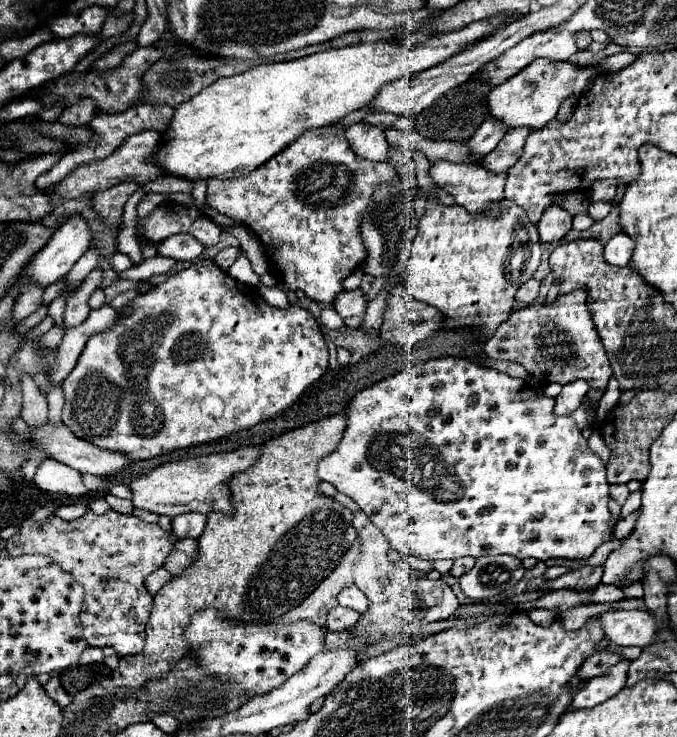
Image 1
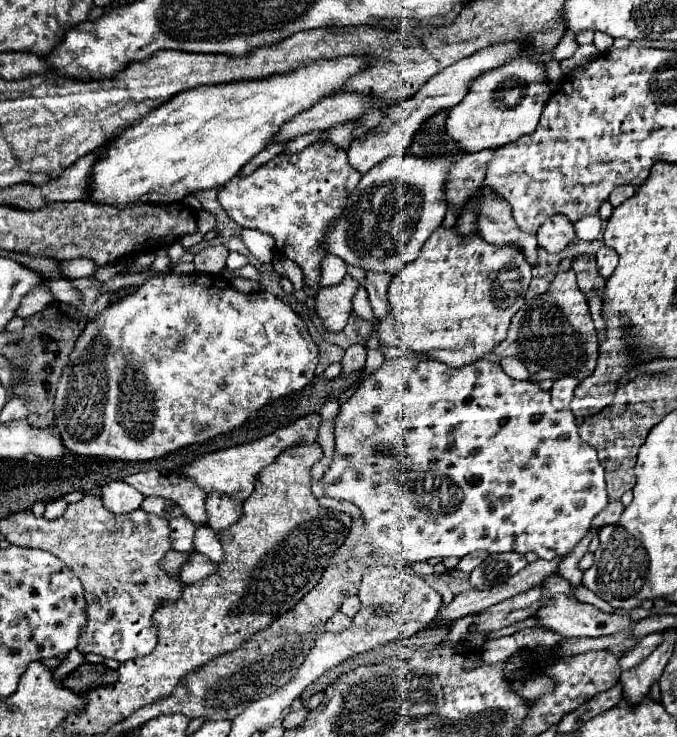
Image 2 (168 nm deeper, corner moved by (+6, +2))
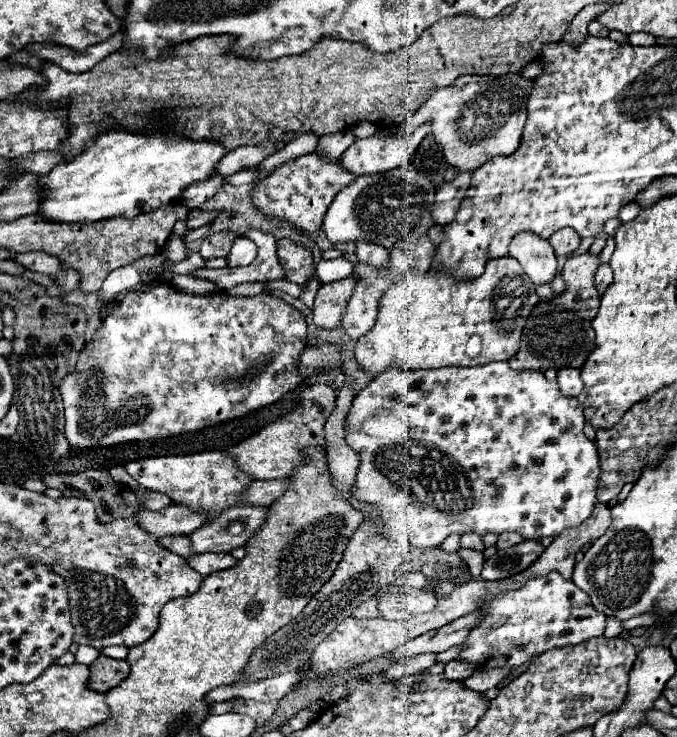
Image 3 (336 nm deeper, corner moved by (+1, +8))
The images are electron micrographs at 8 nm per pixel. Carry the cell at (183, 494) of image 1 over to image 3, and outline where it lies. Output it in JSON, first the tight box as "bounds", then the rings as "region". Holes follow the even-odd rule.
{"bounds":[228,384,336,480],"region":[[[314,384],[310,386],[292,412],[282,416],[280,420],[264,426],[258,434],[252,434],[238,446],[234,446],[228,454],[234,458],[240,472],[248,474],[252,480],[276,480],[284,478],[292,472],[294,466],[302,462],[300,450],[306,446],[324,446],[324,424],[334,412],[336,406],[336,394],[328,384]]]}

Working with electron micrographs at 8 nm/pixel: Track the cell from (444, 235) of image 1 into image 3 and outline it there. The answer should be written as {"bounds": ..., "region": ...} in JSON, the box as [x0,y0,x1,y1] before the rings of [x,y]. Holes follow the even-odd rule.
{"bounds":[354,256,536,374],"region":[[[510,256],[488,260],[484,274],[466,282],[454,280],[444,270],[406,274],[382,296],[376,324],[366,336],[358,338],[354,354],[360,368],[372,374],[386,366],[428,370],[508,360],[518,350],[522,324],[536,302],[536,286],[522,272],[518,260]]]}

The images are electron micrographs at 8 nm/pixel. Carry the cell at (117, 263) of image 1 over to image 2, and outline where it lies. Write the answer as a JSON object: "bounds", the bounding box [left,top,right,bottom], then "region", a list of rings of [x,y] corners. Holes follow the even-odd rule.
{"bounds":[59,258,97,280],"region":[[[75,258],[75,260],[59,262],[59,272],[69,280],[91,278],[95,274],[95,270],[97,270],[97,264],[93,260],[87,260],[87,258]]]}

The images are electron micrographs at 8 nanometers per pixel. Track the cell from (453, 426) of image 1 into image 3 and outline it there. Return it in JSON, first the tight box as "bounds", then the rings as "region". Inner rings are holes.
{"bounds":[344,362,600,548],"region":[[[490,362],[476,368],[462,368],[462,366],[450,366],[450,368],[436,368],[436,370],[402,370],[402,368],[386,368],[378,376],[374,376],[366,388],[362,388],[352,408],[346,416],[344,426],[344,440],[348,448],[352,448],[358,458],[360,466],[354,480],[354,496],[360,502],[372,504],[376,508],[388,508],[390,514],[398,516],[398,520],[404,520],[404,534],[416,548],[436,548],[440,546],[448,536],[458,534],[502,534],[502,532],[516,532],[524,540],[542,540],[542,538],[556,538],[566,528],[580,526],[586,518],[590,518],[594,506],[596,506],[596,488],[600,478],[600,456],[596,450],[596,444],[592,444],[590,438],[582,432],[584,426],[584,414],[580,408],[580,402],[572,396],[562,396],[556,382],[548,382],[542,372],[534,370],[512,370],[508,362]]]}

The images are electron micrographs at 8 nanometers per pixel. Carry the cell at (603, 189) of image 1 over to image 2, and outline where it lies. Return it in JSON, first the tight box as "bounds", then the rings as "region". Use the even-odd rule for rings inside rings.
{"bounds":[609,186,637,208],"region":[[[617,186],[617,188],[611,192],[611,196],[609,196],[609,202],[611,202],[611,206],[615,208],[617,204],[625,202],[627,198],[631,198],[635,192],[637,192],[637,188],[635,188],[635,186]]]}

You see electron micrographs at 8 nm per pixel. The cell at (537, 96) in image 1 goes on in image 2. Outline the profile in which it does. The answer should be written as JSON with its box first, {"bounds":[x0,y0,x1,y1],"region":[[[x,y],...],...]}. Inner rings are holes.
{"bounds":[445,56,551,154],"region":[[[525,56],[479,74],[469,82],[465,100],[449,110],[445,120],[447,136],[459,146],[461,152],[473,154],[487,148],[501,148],[515,142],[525,134],[533,134],[539,116],[551,98],[551,84],[543,80],[545,68],[541,60],[529,60]]]}

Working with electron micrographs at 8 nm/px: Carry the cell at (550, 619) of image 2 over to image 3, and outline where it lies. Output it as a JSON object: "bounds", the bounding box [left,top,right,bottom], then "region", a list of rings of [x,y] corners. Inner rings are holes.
{"bounds":[458,574,604,670],"region":[[[558,574],[534,578],[520,590],[490,598],[480,608],[480,614],[482,614],[482,624],[478,628],[474,628],[474,632],[470,632],[470,636],[464,642],[464,650],[458,654],[460,660],[474,662],[478,666],[478,670],[488,670],[488,668],[496,668],[496,666],[518,668],[524,662],[528,662],[532,656],[542,654],[546,650],[582,644],[592,636],[604,634],[604,614],[598,612],[590,604],[590,598],[582,590],[578,590],[578,586],[572,580],[562,580],[562,576],[558,576]]]}

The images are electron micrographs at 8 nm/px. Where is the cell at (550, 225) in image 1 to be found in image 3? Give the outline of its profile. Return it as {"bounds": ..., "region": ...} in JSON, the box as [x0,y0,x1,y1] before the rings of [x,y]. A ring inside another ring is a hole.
{"bounds":[548,228,580,256],"region":[[[560,228],[548,238],[548,242],[558,256],[570,256],[580,246],[580,236],[574,228]]]}

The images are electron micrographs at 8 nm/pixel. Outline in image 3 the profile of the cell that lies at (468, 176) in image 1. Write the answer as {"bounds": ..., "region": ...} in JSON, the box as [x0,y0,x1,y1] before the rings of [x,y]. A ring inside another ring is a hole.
{"bounds":[508,232,556,284],"region":[[[518,232],[518,234],[512,238],[512,242],[510,242],[508,254],[520,262],[520,266],[524,268],[524,272],[530,276],[530,280],[532,280],[534,284],[550,282],[550,280],[556,276],[556,254],[554,254],[554,250],[550,248],[548,240],[542,240],[542,238],[540,238],[538,234],[534,234],[534,232]]]}

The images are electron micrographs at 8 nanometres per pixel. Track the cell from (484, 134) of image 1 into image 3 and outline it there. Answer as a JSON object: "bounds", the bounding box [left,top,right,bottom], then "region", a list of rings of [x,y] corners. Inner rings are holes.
{"bounds":[324,164,436,248],"region":[[[412,164],[382,172],[382,174],[372,174],[372,176],[358,176],[354,184],[338,192],[334,202],[330,204],[326,216],[324,216],[324,234],[332,244],[338,242],[374,242],[384,248],[394,248],[396,242],[410,240],[418,242],[420,238],[428,236],[428,230],[434,226],[432,220],[432,204],[436,196],[436,186],[422,174],[418,172]]]}

